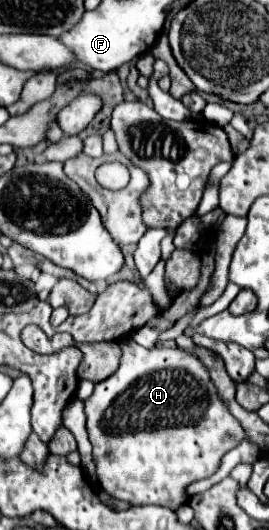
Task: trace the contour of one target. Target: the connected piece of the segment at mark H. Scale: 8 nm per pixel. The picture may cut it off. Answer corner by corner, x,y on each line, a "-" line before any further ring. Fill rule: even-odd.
122,339
120,347
122,357
116,373
96,383
92,397
84,401
84,411
88,417
86,429
92,443
92,459
96,463
96,479
114,499
132,505
160,505
174,511
186,503
184,489
192,481
216,473
220,459
242,441
244,431
218,399
206,367
194,355
164,347
144,349
132,339

